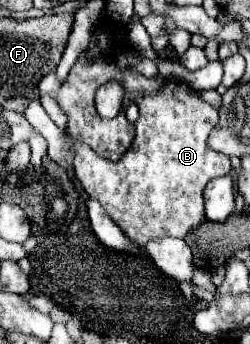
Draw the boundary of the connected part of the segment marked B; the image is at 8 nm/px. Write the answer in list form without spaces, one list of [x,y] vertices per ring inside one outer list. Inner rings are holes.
[[[165,78],[165,84],[155,94],[137,96],[135,104],[139,106],[139,120],[135,122],[135,138],[131,148],[119,162],[109,162],[93,152],[93,148],[73,148],[75,176],[81,182],[83,190],[101,202],[105,212],[115,220],[115,224],[133,238],[135,244],[145,246],[153,238],[161,236],[187,236],[191,230],[205,222],[203,208],[203,190],[205,186],[219,176],[231,172],[231,162],[227,156],[209,148],[207,138],[211,130],[219,124],[219,112],[205,104],[199,92],[191,90],[183,80]]]

